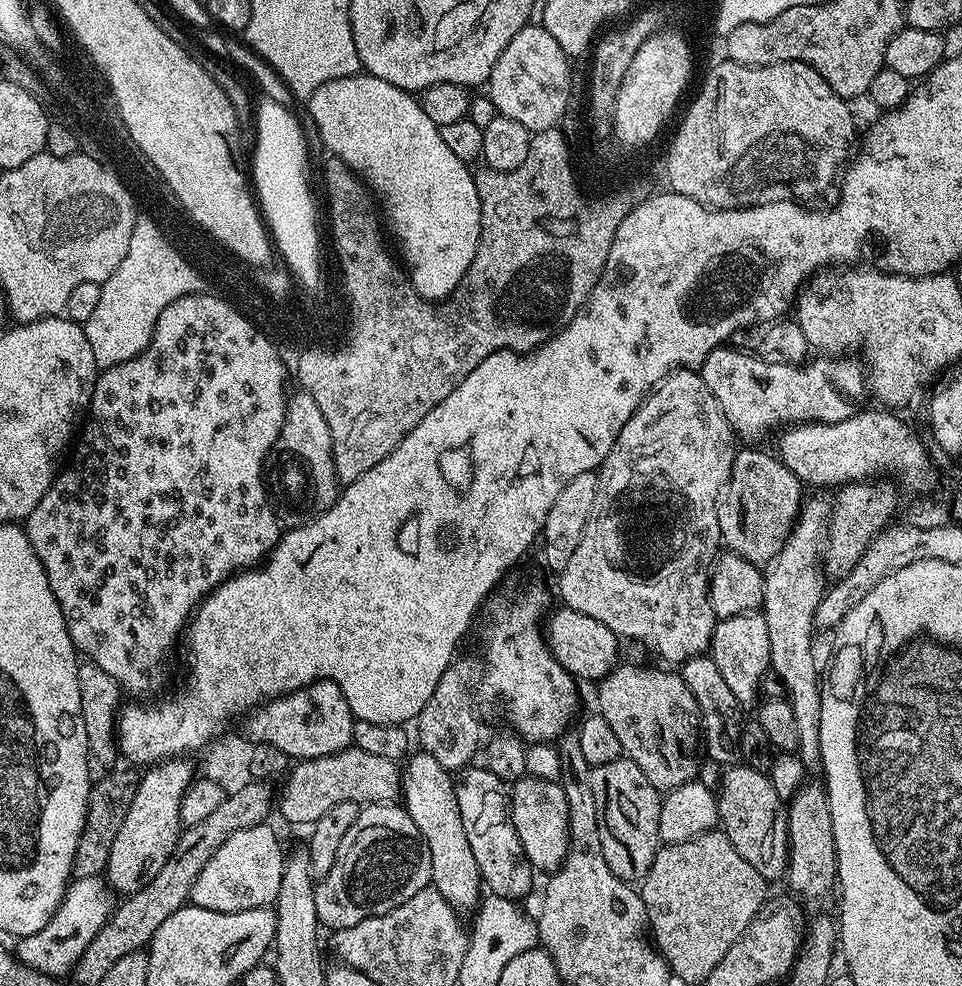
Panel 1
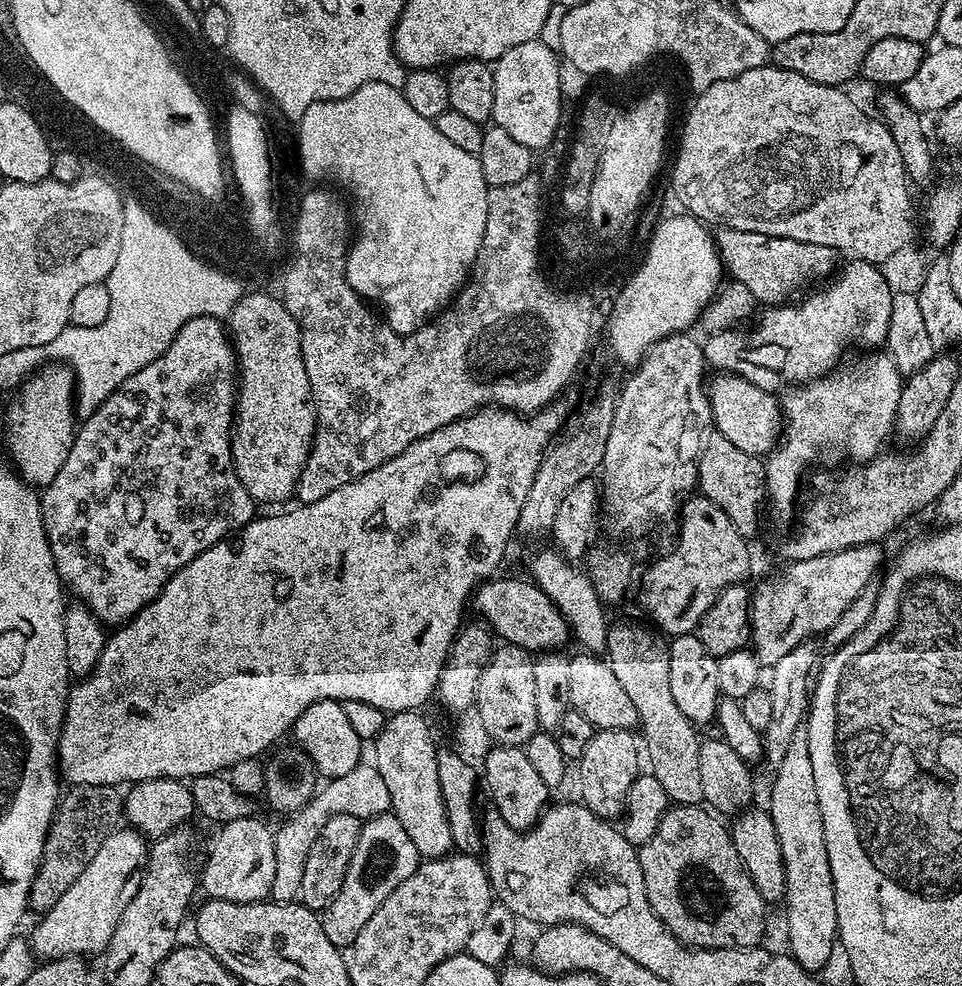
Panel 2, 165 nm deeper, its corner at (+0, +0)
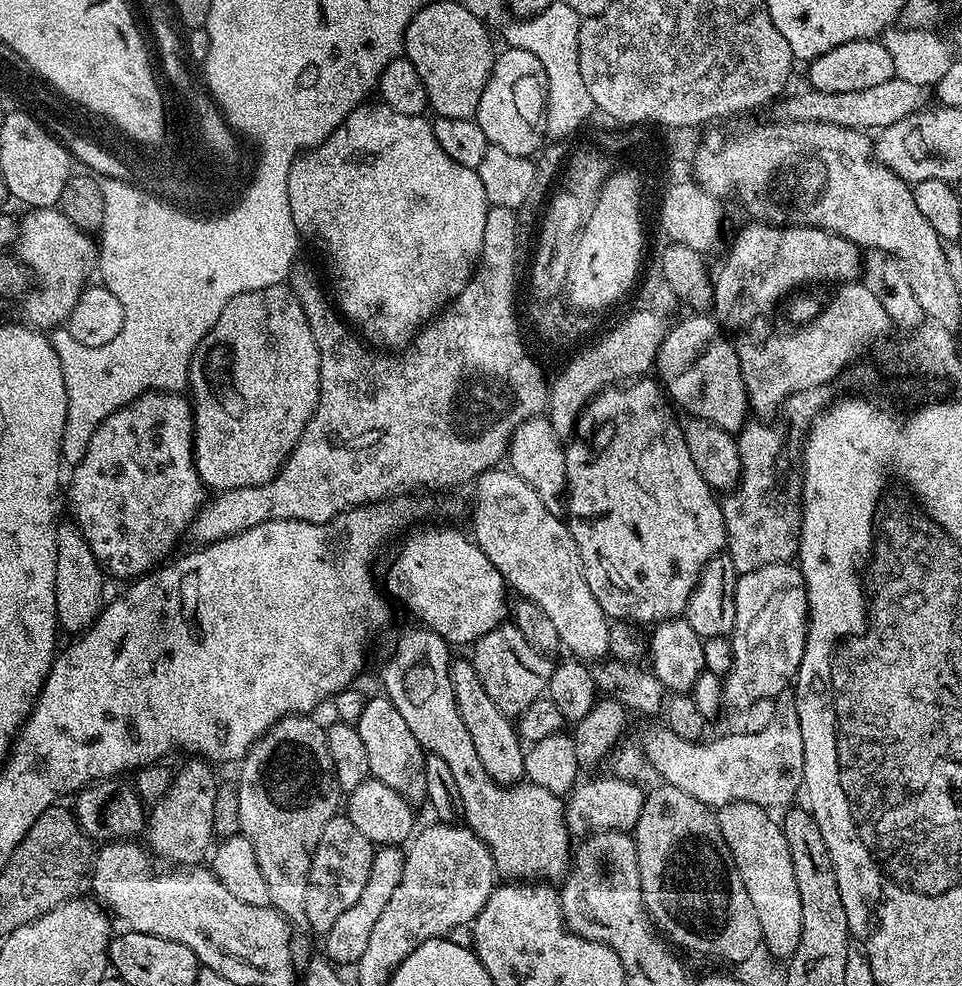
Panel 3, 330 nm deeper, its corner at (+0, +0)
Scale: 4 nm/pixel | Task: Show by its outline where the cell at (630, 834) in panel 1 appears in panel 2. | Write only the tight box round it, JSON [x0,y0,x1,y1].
[578,728,642,822]

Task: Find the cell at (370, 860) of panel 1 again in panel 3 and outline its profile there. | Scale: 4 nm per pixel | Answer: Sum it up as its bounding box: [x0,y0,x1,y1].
[322,846,405,966]

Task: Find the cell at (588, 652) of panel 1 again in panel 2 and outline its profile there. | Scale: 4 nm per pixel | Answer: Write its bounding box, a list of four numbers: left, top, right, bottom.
[474,578,570,654]

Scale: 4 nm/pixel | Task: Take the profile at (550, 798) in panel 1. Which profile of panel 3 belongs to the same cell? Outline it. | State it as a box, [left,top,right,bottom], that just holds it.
[448,659,525,784]

